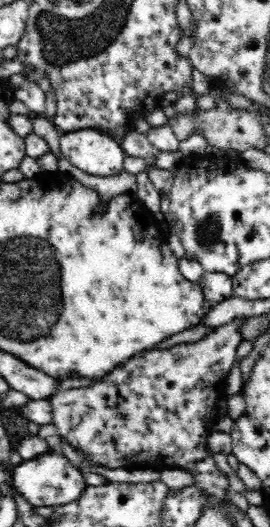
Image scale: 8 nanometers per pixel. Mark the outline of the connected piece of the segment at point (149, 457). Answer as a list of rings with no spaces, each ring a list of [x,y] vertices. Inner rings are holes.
[[[240,315],[214,329],[205,340],[197,343],[179,343],[165,349],[150,349],[124,361],[107,375],[88,386],[70,388],[53,394],[53,425],[60,435],[83,456],[84,463],[92,463],[106,468],[142,468],[150,466],[162,472],[164,469],[180,466],[188,469],[204,493],[208,493],[216,503],[230,499],[230,486],[206,449],[209,444],[204,418],[204,408],[212,406],[216,400],[216,388],[238,358],[238,346],[244,340],[242,326],[246,317]]]

